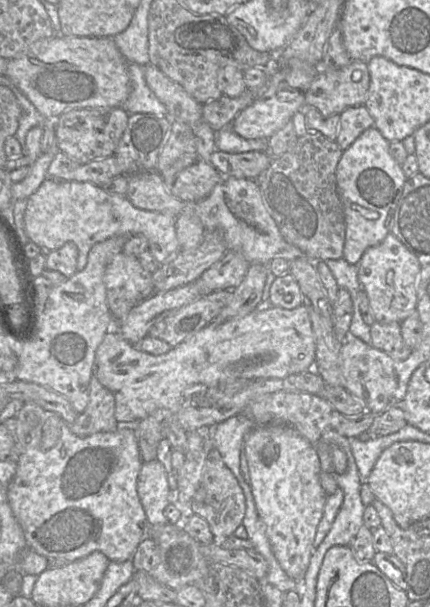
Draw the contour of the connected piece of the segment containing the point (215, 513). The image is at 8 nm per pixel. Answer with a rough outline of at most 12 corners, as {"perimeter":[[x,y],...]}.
{"perimeter":[[207,453],[191,510],[213,543],[235,533],[246,500],[220,453]]}

